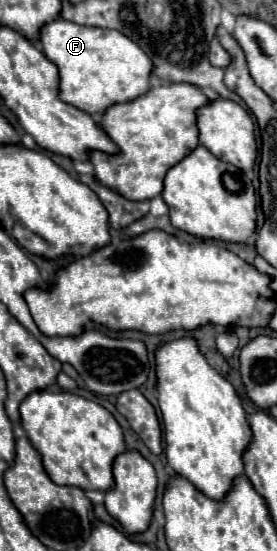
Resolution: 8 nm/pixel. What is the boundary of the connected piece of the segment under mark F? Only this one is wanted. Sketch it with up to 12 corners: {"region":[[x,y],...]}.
{"region":[[41,28],[61,100],[99,118],[149,90],[151,58],[119,30]]}

